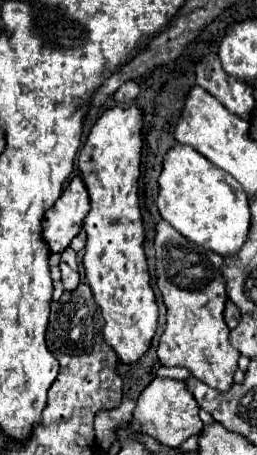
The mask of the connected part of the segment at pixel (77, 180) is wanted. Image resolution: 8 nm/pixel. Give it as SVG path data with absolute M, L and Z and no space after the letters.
M74 176L66 192L62 192L58 202L44 214L42 220L42 234L52 252L62 252L68 248L72 238L82 230L82 222L88 210L90 198L84 180L80 176Z

